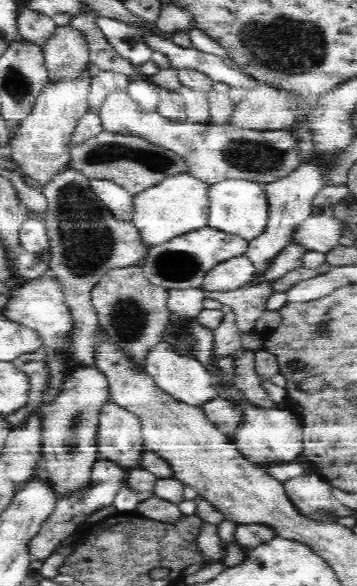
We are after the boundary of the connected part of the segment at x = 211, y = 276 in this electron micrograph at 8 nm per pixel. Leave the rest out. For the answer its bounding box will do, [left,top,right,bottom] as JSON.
[202,256,254,293]

